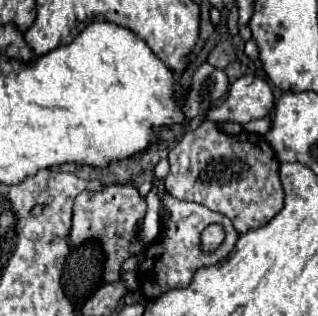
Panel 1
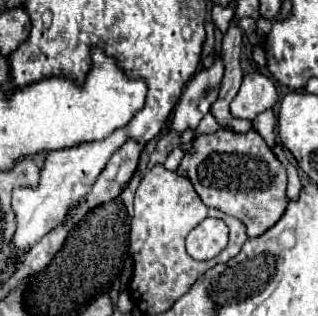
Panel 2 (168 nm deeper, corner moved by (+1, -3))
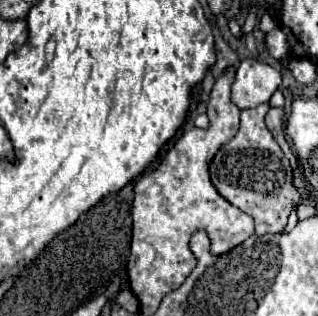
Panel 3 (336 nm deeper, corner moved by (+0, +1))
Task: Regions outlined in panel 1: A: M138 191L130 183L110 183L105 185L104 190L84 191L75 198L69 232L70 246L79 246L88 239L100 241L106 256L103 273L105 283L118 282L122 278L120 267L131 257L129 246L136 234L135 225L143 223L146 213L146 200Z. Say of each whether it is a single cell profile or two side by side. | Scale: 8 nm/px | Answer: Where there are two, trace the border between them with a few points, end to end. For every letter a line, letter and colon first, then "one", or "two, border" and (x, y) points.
A: one

